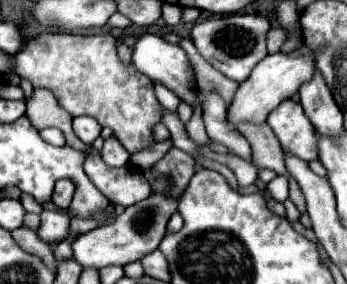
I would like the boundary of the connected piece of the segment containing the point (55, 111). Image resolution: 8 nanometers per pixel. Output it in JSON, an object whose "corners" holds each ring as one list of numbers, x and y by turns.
{"corners":[[35,89,33,91,33,97,27,101,27,117,31,119,31,123,37,129,43,129,43,127,61,129,65,133,67,145,71,145,79,151,85,151,85,145,75,137,75,133,71,129,73,117,65,109,59,107,59,103,51,91,47,91,47,89]]}

